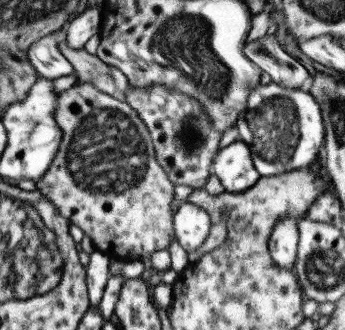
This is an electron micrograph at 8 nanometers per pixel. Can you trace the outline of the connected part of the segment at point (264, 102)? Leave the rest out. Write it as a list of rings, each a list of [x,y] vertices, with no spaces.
[[[273,81],[268,85],[259,85],[251,89],[247,106],[237,116],[236,125],[239,130],[239,139],[250,148],[253,166],[263,177],[279,175],[294,169],[309,169],[317,161],[326,134],[319,104],[306,88],[287,89]]]

